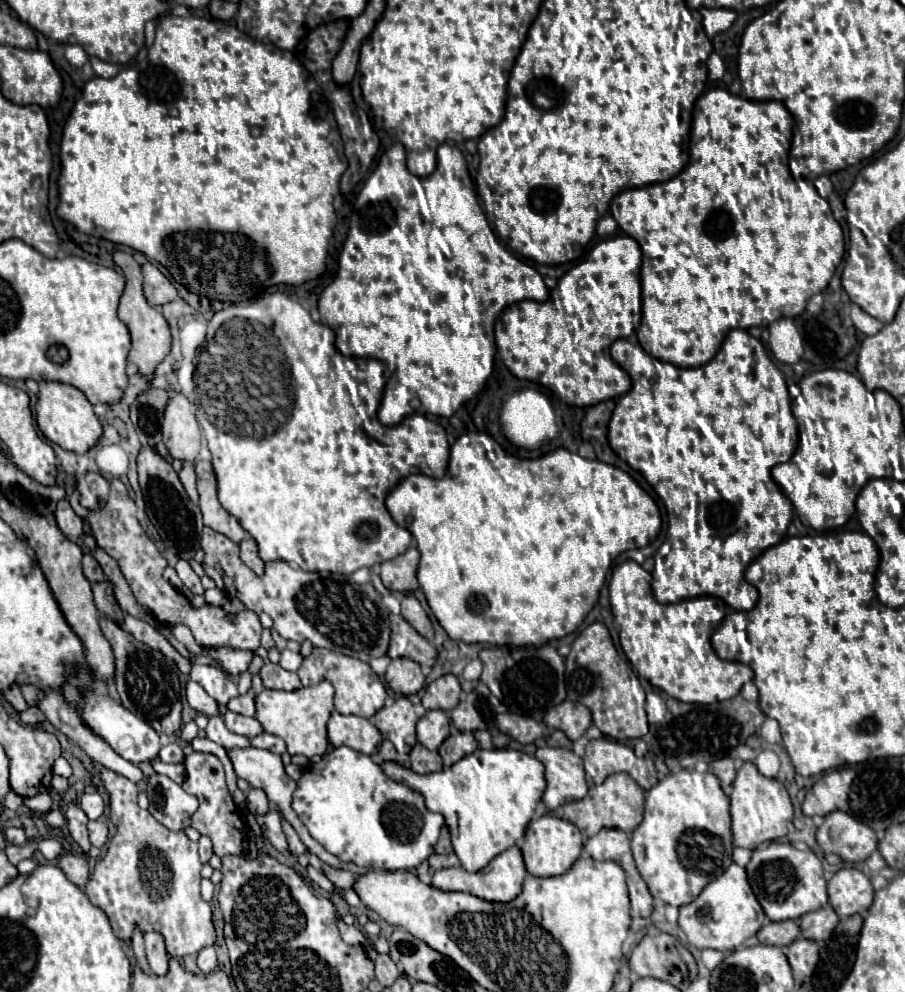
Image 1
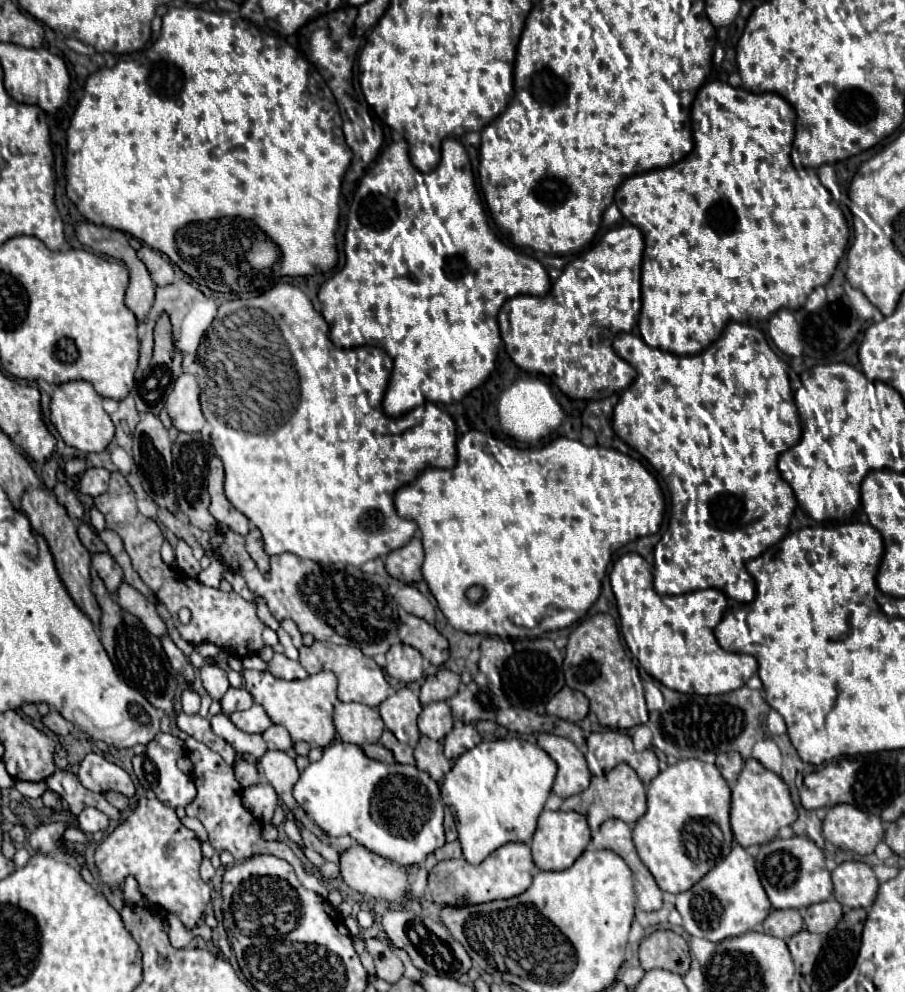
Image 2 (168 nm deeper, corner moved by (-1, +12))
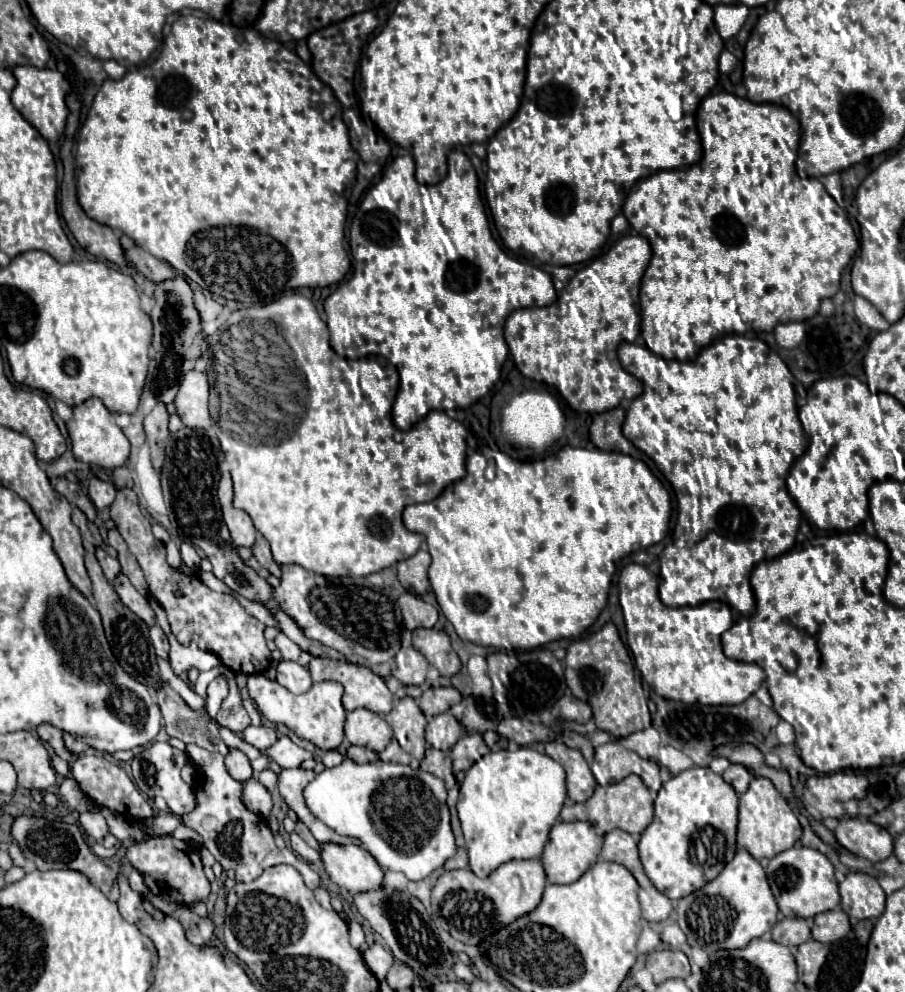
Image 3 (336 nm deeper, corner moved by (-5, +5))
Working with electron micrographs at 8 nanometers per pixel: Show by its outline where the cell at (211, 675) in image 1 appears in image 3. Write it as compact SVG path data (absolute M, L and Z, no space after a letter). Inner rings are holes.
M218 676L214 678L210 684L208 684L208 698L206 698L206 710L208 714L214 718L216 712L220 710L220 704L222 700L228 696L228 682L226 678Z

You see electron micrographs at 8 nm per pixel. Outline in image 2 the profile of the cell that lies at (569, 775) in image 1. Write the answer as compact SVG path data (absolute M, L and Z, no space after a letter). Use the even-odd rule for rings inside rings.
M540 733L538 745L558 763L558 775L554 781L554 793L560 797L572 797L582 793L590 783L590 771L584 753L566 737L552 733Z

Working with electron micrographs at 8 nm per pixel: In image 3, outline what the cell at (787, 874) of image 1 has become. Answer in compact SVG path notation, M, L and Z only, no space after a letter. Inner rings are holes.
M794 846L770 858L766 866L766 876L772 888L772 894L778 902L778 908L784 916L798 916L798 918L812 918L820 912L834 910L840 904L838 882L834 878L834 866L830 860L814 848Z

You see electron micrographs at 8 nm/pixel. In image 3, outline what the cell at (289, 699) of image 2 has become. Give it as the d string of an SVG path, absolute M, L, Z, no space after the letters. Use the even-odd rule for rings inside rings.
M264 674L248 676L248 694L256 702L258 712L274 724L288 726L298 738L312 742L320 750L336 750L344 740L344 706L342 706L342 685L338 682L316 682L306 694L292 694Z

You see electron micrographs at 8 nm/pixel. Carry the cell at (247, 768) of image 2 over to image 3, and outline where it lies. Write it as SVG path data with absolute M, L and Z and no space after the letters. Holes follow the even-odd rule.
M230 750L226 756L226 768L230 772L232 778L236 778L238 782L246 782L252 778L252 766L250 760L244 752L240 750Z

